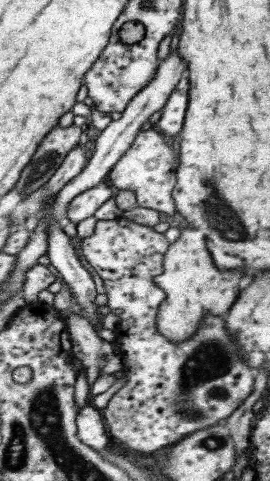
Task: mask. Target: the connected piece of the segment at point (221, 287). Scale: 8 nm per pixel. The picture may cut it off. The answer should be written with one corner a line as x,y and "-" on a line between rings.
189,225
180,229
179,237
168,246
161,266
163,272
152,278
165,295
156,311
155,326
170,342
188,340
199,330
202,316
224,316
236,298
240,272
218,272
204,248
202,234

